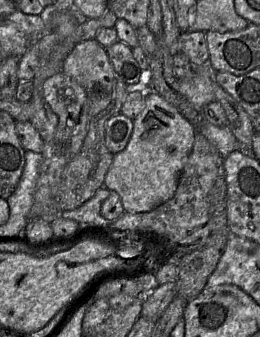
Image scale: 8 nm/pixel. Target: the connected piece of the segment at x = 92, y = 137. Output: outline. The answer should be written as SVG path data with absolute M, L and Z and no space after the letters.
M95 39L75 45L63 62L62 72L47 78L43 83L43 97L57 115L58 123L53 140L44 142L43 161L34 193L34 202L29 212L29 221L41 216L57 215L71 211L88 201L103 187L105 176L112 164L114 155L105 144L105 124L109 118L121 112L128 95L128 86L119 78L110 63L106 48Z

